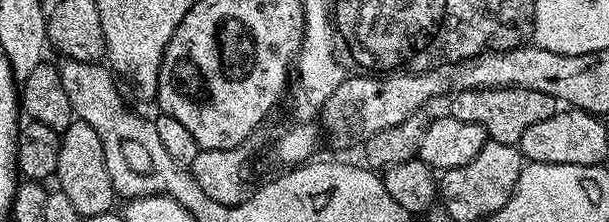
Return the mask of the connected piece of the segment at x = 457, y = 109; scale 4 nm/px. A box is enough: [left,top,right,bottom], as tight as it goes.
[450,87,557,144]

